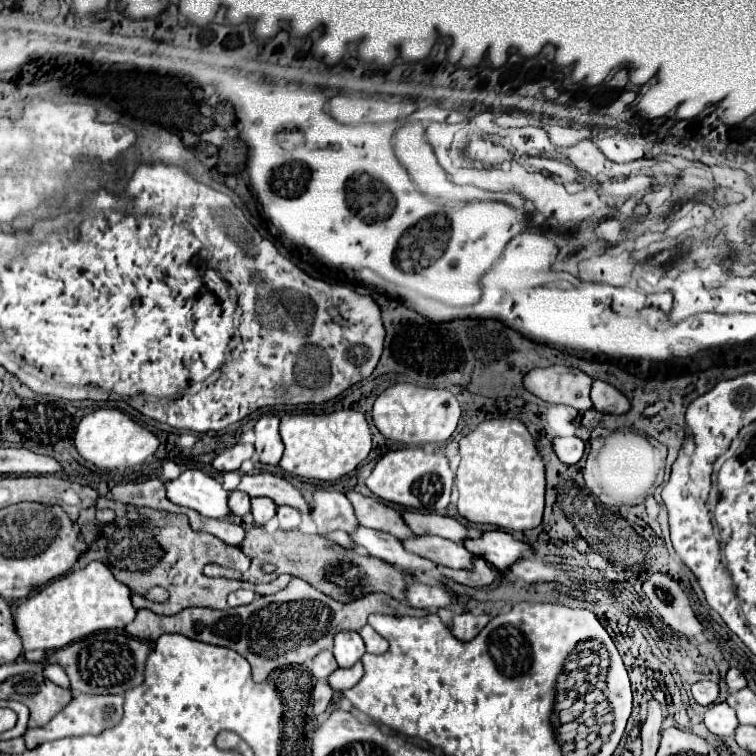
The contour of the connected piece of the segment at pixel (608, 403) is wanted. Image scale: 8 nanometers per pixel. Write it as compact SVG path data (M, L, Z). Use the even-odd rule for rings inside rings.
M593 381L591 399L597 411L609 413L609 415L623 415L631 409L631 401L619 389L615 389L605 381Z

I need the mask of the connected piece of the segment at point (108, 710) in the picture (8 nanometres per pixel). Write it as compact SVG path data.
M75 695L71 703L67 703L67 707L63 707L63 711L59 711L45 727L27 729L27 733L23 735L25 747L35 749L45 741L55 741L69 735L85 735L85 733L95 735L119 723L121 717L123 717L123 695Z

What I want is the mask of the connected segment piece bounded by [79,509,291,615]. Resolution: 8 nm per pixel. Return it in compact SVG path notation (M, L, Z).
M145 509L149 515L149 523L141 527L125 527L119 529L115 525L99 527L89 525L85 519L89 519L89 511L81 511L79 525L83 535L91 537L87 539L89 549L79 557L79 567L85 567L89 561L103 561L109 571L115 575L117 581L123 581L133 593L143 595L153 585L161 585L171 593L171 599L167 603L161 603L159 607L147 607L157 615L175 615L187 607L211 607L211 609L223 609L227 605L227 595L237 589L253 589L259 595L265 593L277 593L291 581L291 575L279 575L275 583L269 585L247 585L247 583L223 583L223 589L215 589L213 577L203 575L203 567L207 563L217 563L219 567L231 567L231 569L249 569L249 559L243 555L239 547L227 545L219 541L217 537L209 533L195 533L185 515L175 515L167 511L151 511Z

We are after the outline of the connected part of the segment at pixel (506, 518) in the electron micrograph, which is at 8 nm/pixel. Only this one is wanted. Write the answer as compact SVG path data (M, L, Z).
M491 419L483 421L473 433L465 435L459 441L461 463L457 469L455 485L459 491L457 509L459 515L479 523L493 525L505 531L527 531L535 529L541 523L545 507L545 465L535 449L535 439L529 435L527 427L519 419Z

